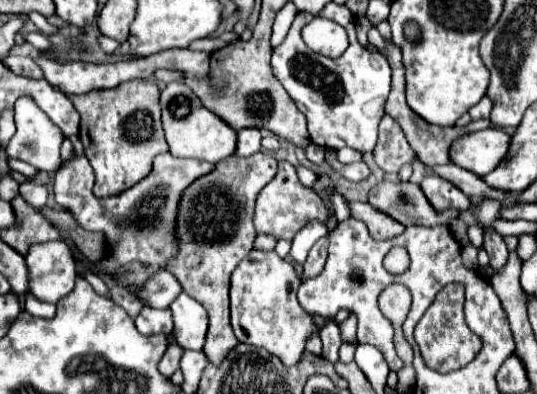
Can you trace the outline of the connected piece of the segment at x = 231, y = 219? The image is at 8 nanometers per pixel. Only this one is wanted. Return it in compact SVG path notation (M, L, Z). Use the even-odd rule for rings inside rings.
M262 151L242 157L242 159L226 159L216 165L216 169L186 189L182 197L182 205L178 211L178 237L182 237L182 249L174 261L170 261L170 269L182 289L200 301L210 317L210 327L206 335L204 353L212 365L222 365L228 353L238 345L228 313L228 285L230 273L236 269L238 261L252 251L252 243L256 239L252 213L254 201L260 189L274 177L276 159ZM234 223L232 233L224 233L224 225Z

